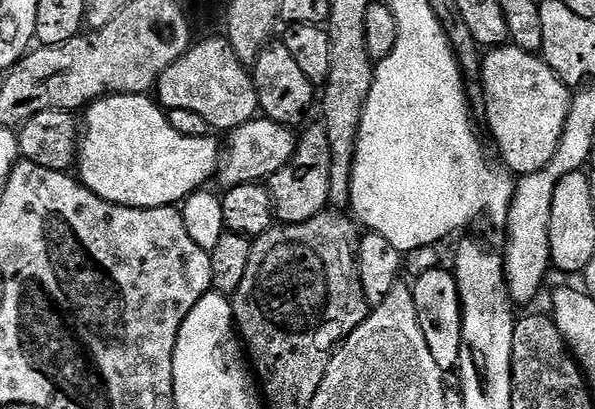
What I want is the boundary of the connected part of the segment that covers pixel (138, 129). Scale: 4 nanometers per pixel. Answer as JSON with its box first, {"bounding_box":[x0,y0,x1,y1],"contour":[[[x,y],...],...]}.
{"bounding_box":[77,94,221,208],"contour":[[[108,94],[90,103],[86,114],[87,123],[81,126],[77,177],[106,202],[133,208],[178,207],[218,175],[221,157],[215,136],[181,136],[154,97]]]}

